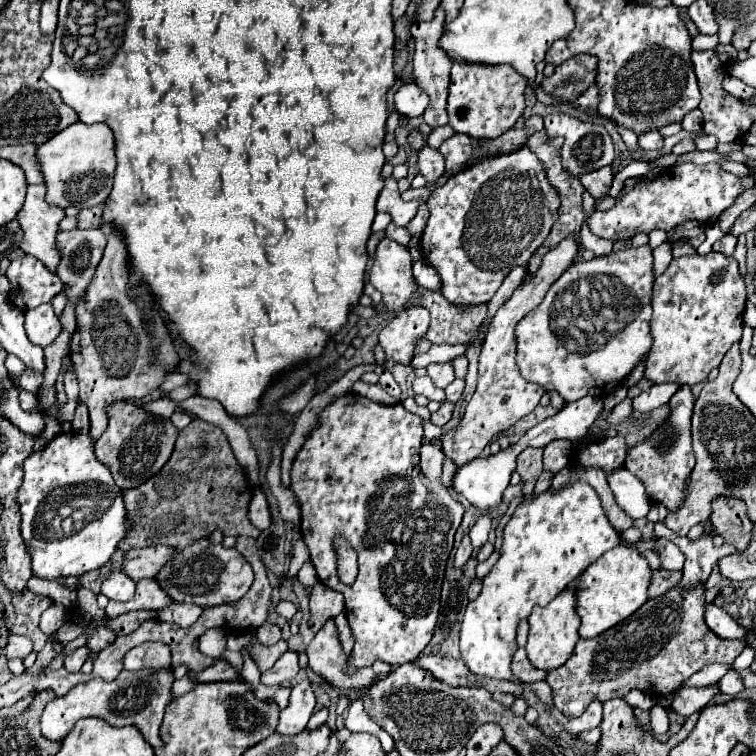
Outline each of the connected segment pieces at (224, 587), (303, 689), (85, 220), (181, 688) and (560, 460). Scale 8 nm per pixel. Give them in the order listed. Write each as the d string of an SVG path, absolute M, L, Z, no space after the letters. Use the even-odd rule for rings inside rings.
M202 538L196 544L178 550L176 558L172 558L172 562L168 562L164 570L160 570L156 580L174 602L192 602L208 608L226 602L236 602L238 598L242 598L254 582L254 572L252 566L242 558L242 554L238 554L238 550L228 550L222 544L212 546L206 538ZM232 560L236 562L236 570L230 570Z
M302 680L300 684L296 684L292 688L288 706L280 712L278 732L286 734L286 736L302 732L306 728L310 716L312 716L314 704L316 704L316 696L312 692L310 680Z
M102 204L102 206L80 210L80 214L78 214L78 228L98 228L102 224L102 212L104 212L104 208L106 206Z
M184 676L184 678L180 678L180 680L176 680L176 682L174 682L172 692L174 692L174 696L178 698L180 694L190 692L190 690L192 690L196 684L198 684L198 682L192 682L192 678L190 678L190 676Z
M554 440L554 442L546 444L546 448L544 448L544 470L554 472L554 474L558 470L562 470L568 464L570 448L572 448L572 442L568 442L568 440Z

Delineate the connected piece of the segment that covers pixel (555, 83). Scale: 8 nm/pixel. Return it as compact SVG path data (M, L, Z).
M578 54L556 66L554 74L544 78L540 88L558 98L560 102L576 102L576 98L596 82L598 58L590 54Z

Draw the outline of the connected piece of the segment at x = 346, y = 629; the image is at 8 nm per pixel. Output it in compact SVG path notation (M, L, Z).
M342 612L342 614L338 614L336 618L334 618L334 622L336 622L336 628L338 628L338 638L340 638L340 642L342 642L342 648L344 648L344 652L346 654L350 654L352 652L352 646L354 646L354 638L352 638L352 632L350 632L350 626L348 626L348 620L346 620L346 614Z

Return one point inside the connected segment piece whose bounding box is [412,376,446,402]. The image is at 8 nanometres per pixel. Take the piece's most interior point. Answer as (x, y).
(422, 385)

